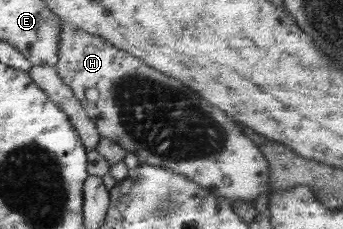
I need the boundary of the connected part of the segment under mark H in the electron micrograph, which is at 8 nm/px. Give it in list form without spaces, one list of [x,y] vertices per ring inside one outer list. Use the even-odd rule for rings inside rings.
[[[58,16],[57,21],[61,24],[62,30],[58,63],[55,67],[65,84],[84,104],[89,117],[96,122],[102,138],[115,140],[127,150],[129,157],[138,158],[141,163],[174,169],[188,180],[192,180],[194,184],[225,199],[240,198],[254,202],[258,195],[266,193],[270,186],[269,161],[265,159],[261,150],[258,150],[258,146],[226,118],[222,110],[210,106],[194,90],[186,88],[180,80],[174,80],[150,68],[132,53],[125,52],[125,49],[110,45],[105,37],[84,32],[77,28],[76,24],[61,20]],[[90,88],[98,90],[100,96],[96,106],[92,107],[86,105],[84,98],[86,90]]]

